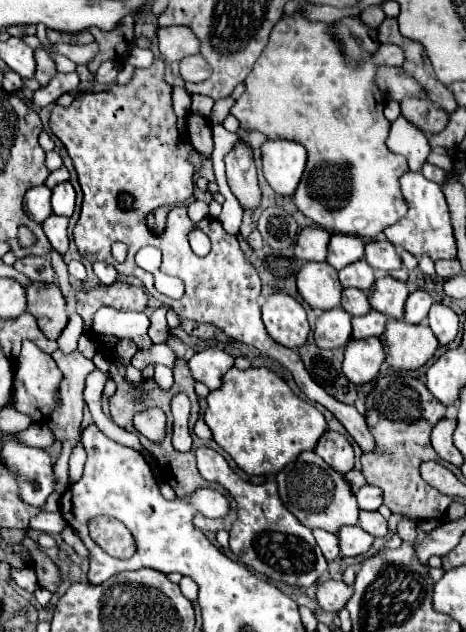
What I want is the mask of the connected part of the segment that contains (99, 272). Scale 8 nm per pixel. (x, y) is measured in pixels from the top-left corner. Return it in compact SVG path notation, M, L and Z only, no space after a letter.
M94 262L94 264L92 264L92 270L94 270L94 274L98 276L98 280L100 280L102 284L112 284L112 282L116 280L116 270L114 270L114 266L110 266L110 264Z

